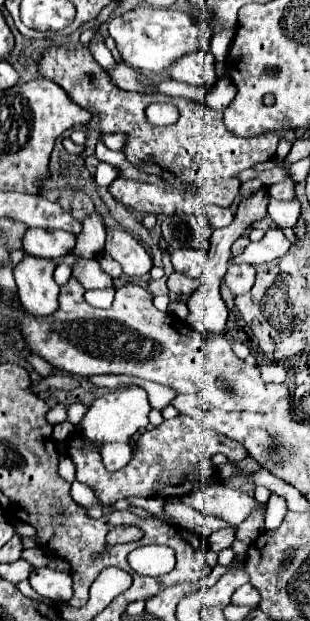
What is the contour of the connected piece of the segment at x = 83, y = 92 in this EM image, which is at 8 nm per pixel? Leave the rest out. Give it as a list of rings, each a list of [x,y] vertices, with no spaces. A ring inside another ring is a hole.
[[[51,48],[43,54],[39,62],[39,72],[41,76],[53,80],[59,84],[69,98],[79,104],[81,108],[89,110],[95,114],[95,120],[91,120],[87,126],[95,128],[103,134],[113,134],[113,132],[123,132],[127,134],[127,146],[125,146],[125,156],[129,162],[139,166],[145,172],[157,174],[165,180],[169,180],[175,190],[165,190],[159,186],[143,184],[143,182],[133,182],[125,180],[119,176],[111,186],[109,192],[125,206],[137,210],[137,212],[149,212],[149,214],[178,214],[194,215],[199,222],[209,224],[207,208],[209,206],[219,206],[219,208],[229,208],[235,196],[239,194],[241,182],[235,180],[237,172],[251,168],[257,162],[273,160],[275,150],[277,150],[277,134],[265,132],[255,138],[239,138],[233,136],[225,124],[223,124],[223,114],[215,112],[199,102],[185,100],[185,98],[175,98],[175,96],[165,96],[165,94],[135,94],[121,90],[109,80],[109,74],[105,68],[89,54],[89,48],[77,48],[77,50],[63,50],[63,48]],[[153,102],[171,102],[179,108],[179,120],[171,126],[155,126],[149,124],[145,116],[145,108]],[[183,184],[193,184],[197,186],[195,194],[183,194],[179,188]]]

